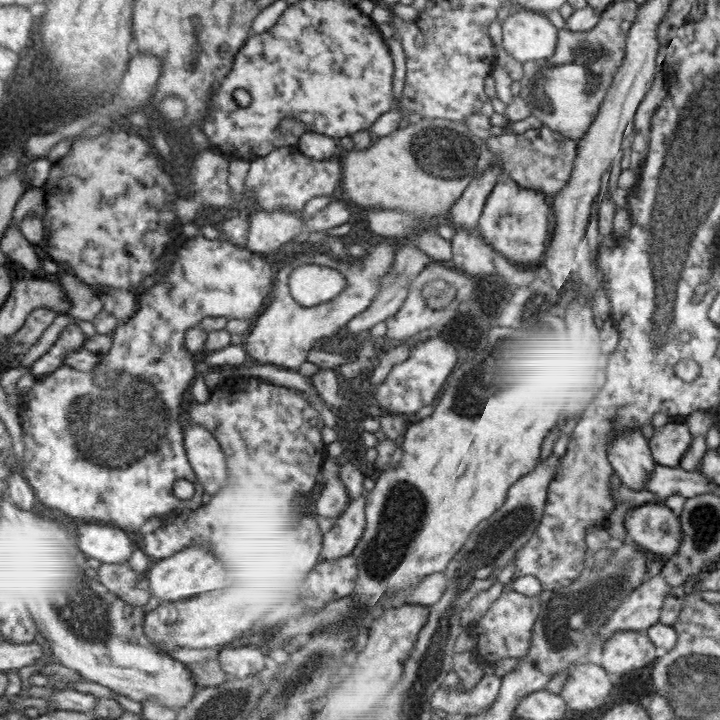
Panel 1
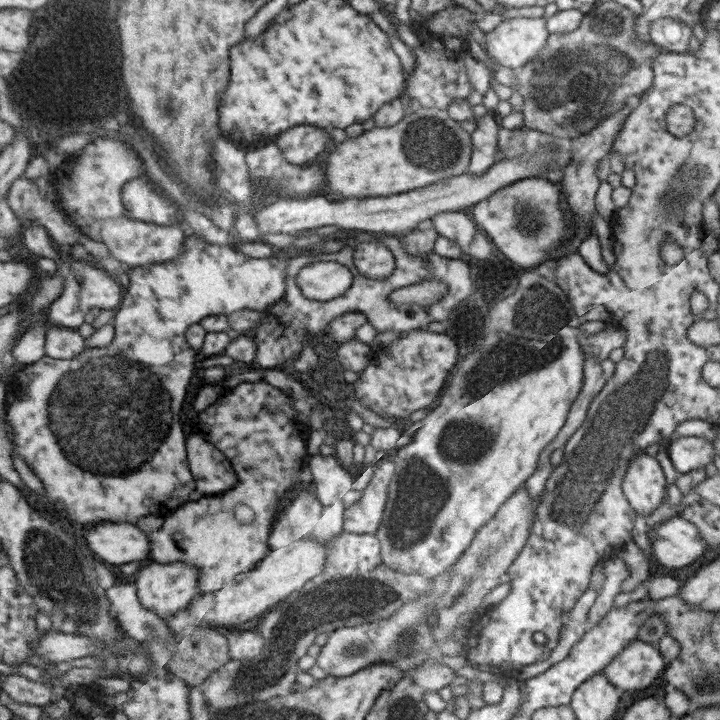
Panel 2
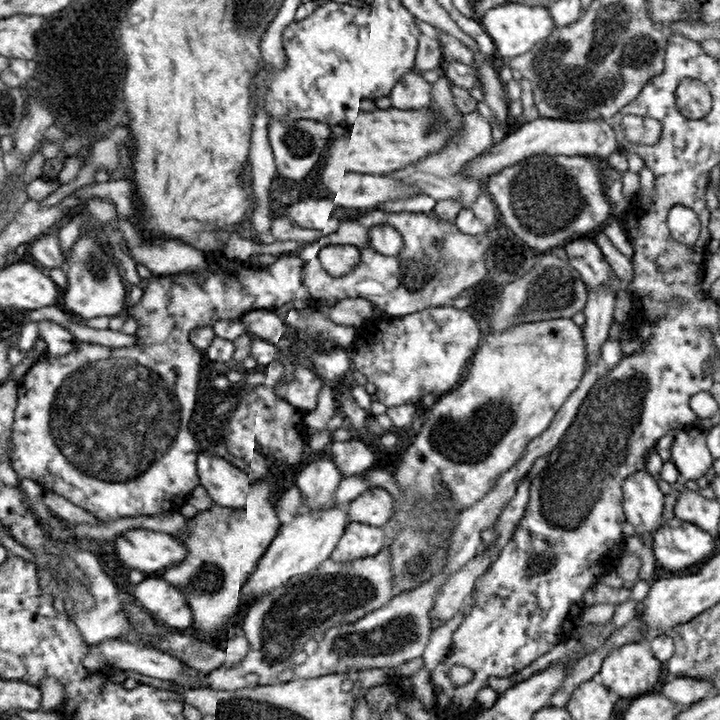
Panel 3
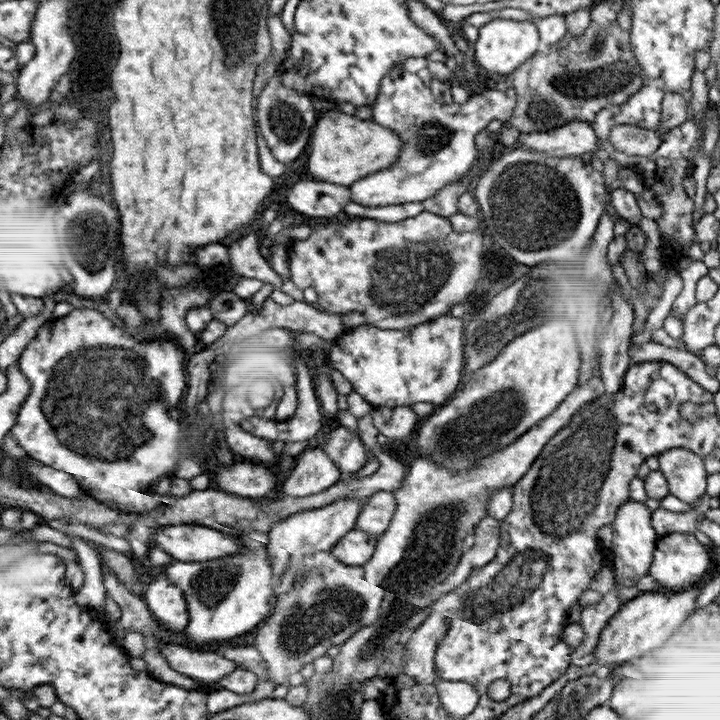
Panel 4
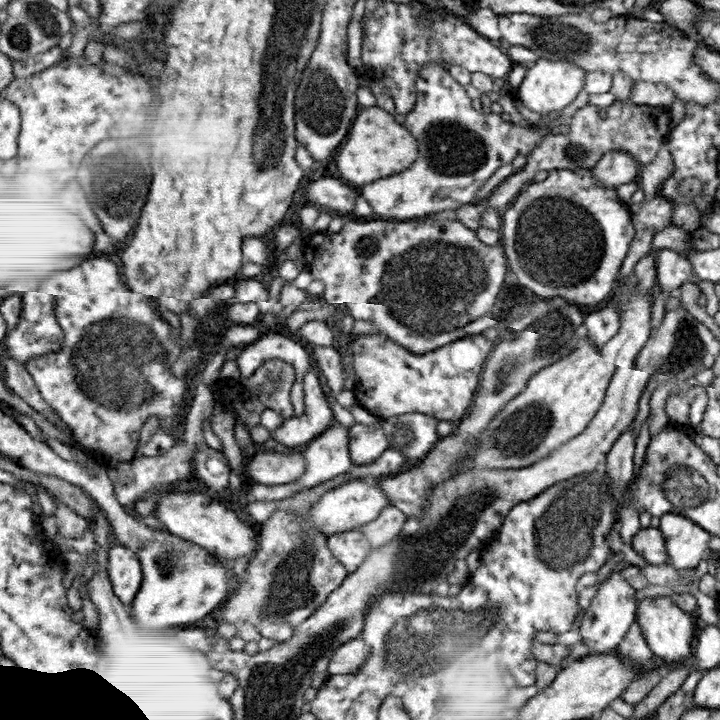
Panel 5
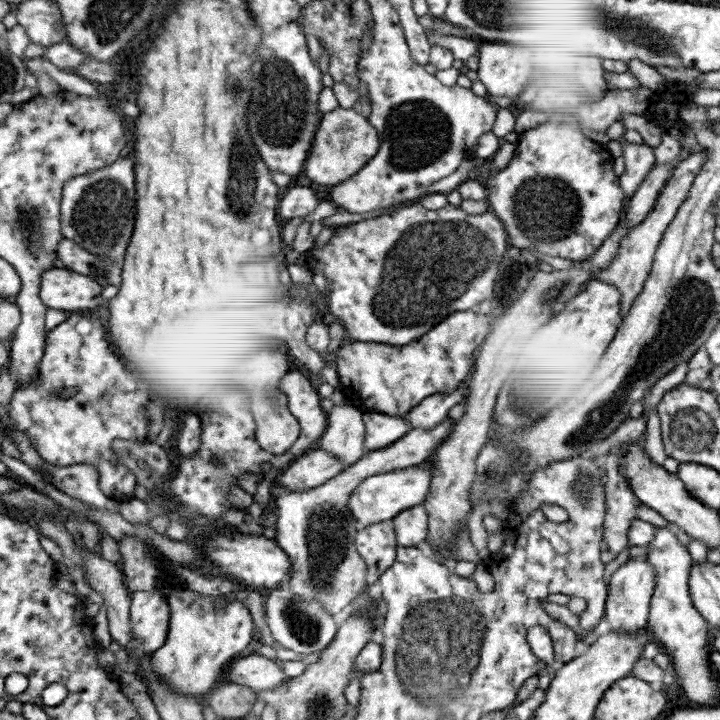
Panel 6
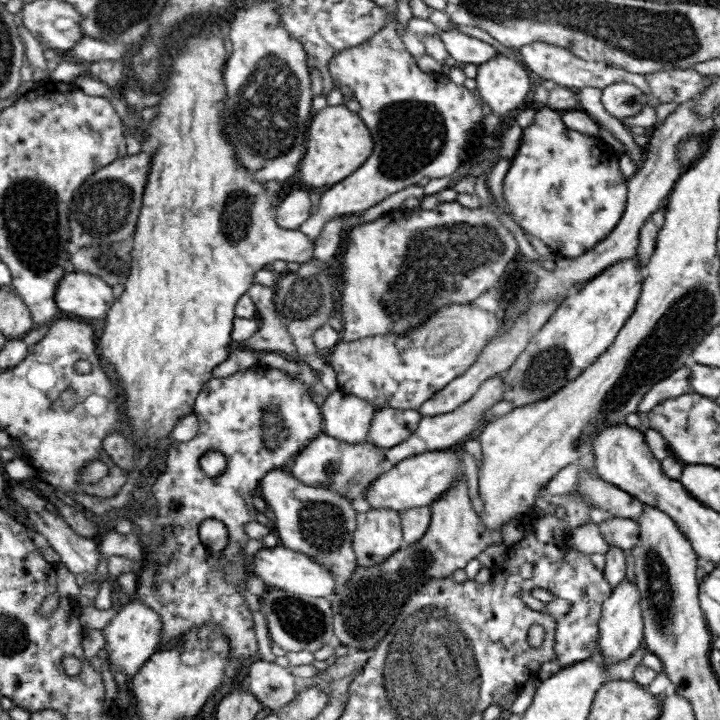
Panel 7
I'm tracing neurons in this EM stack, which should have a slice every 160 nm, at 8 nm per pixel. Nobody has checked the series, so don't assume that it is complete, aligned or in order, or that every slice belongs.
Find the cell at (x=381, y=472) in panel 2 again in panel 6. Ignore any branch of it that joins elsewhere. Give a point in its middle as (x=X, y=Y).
(x=412, y=527)

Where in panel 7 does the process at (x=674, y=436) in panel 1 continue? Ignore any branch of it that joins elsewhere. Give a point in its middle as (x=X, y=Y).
(x=709, y=485)

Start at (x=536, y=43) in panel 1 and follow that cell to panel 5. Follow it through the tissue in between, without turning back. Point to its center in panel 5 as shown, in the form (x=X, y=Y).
(x=546, y=86)

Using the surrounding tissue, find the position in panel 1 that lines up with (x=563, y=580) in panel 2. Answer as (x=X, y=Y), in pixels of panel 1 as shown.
(x=559, y=577)

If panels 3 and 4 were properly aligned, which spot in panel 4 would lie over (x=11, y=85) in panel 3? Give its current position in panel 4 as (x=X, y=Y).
(x=3, y=68)

